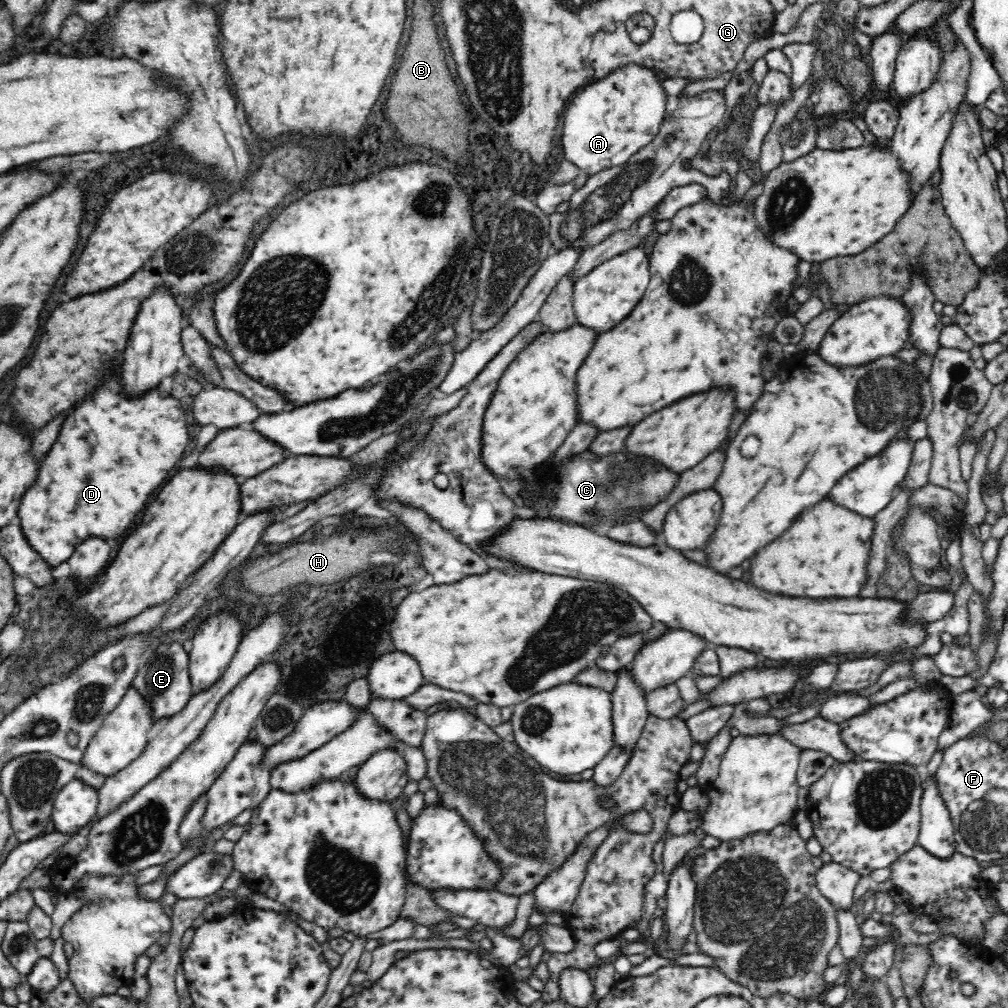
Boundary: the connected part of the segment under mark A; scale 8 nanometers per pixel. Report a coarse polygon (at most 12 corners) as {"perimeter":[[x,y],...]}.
{"perimeter":[[628,65],[564,112],[565,158],[591,176],[659,133],[661,76]]}

